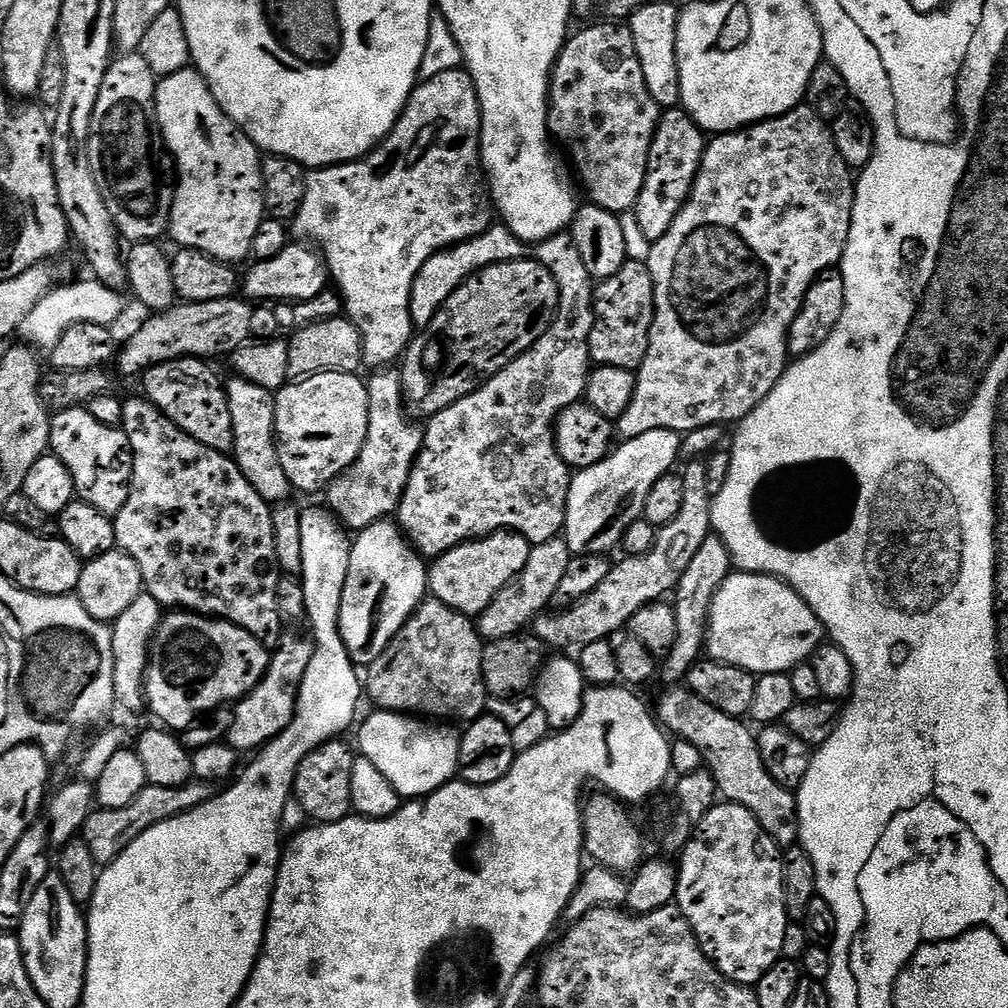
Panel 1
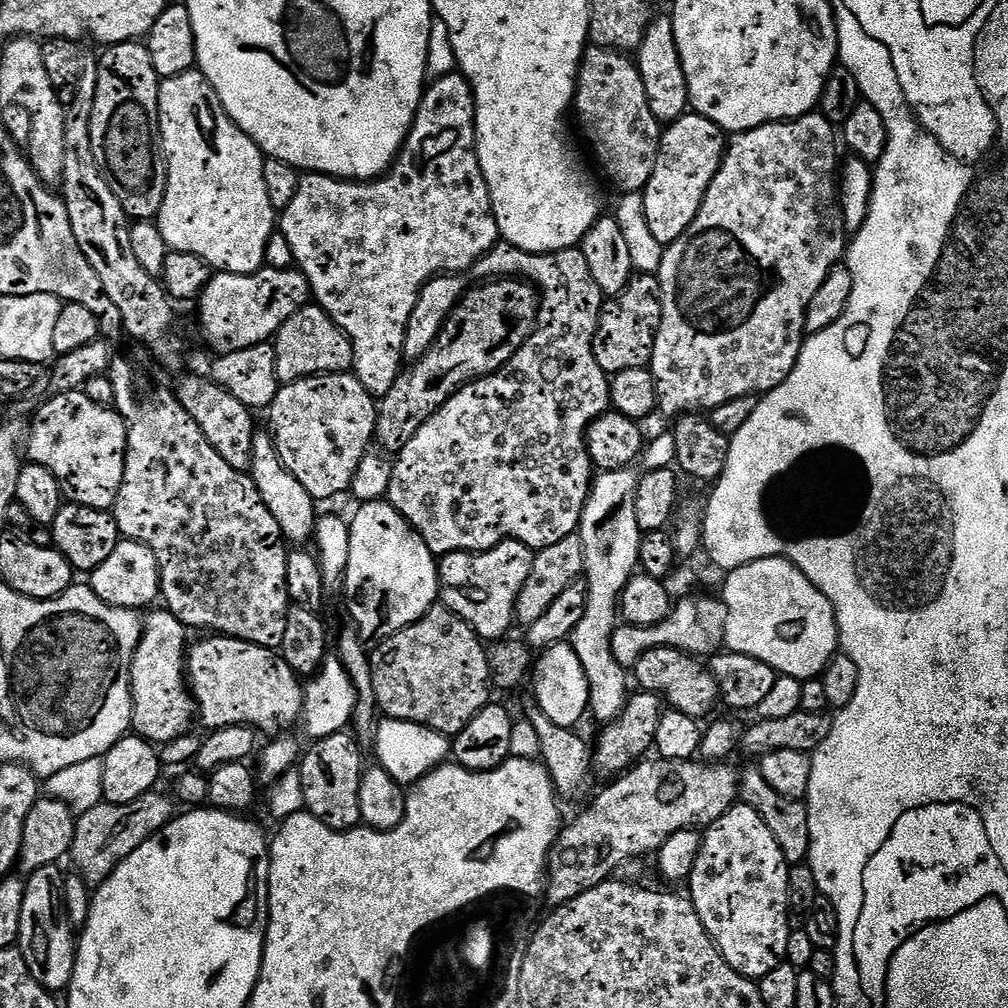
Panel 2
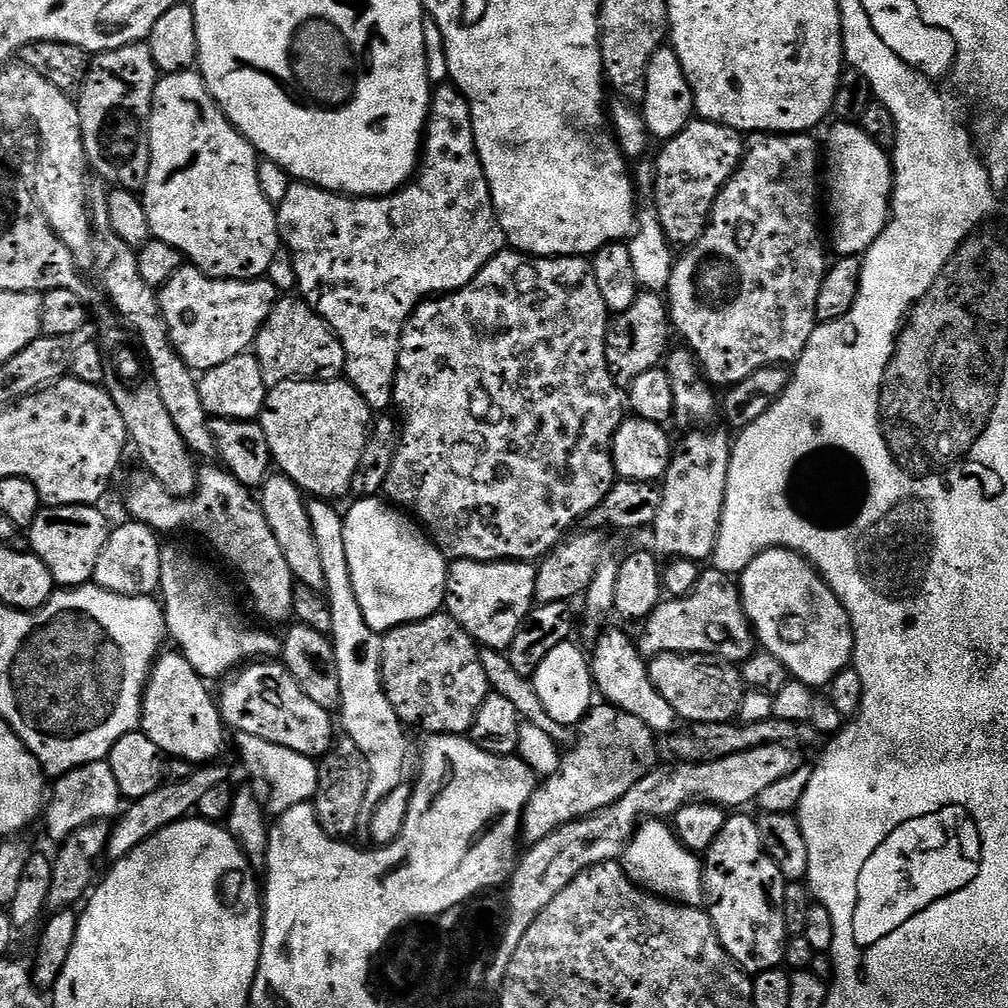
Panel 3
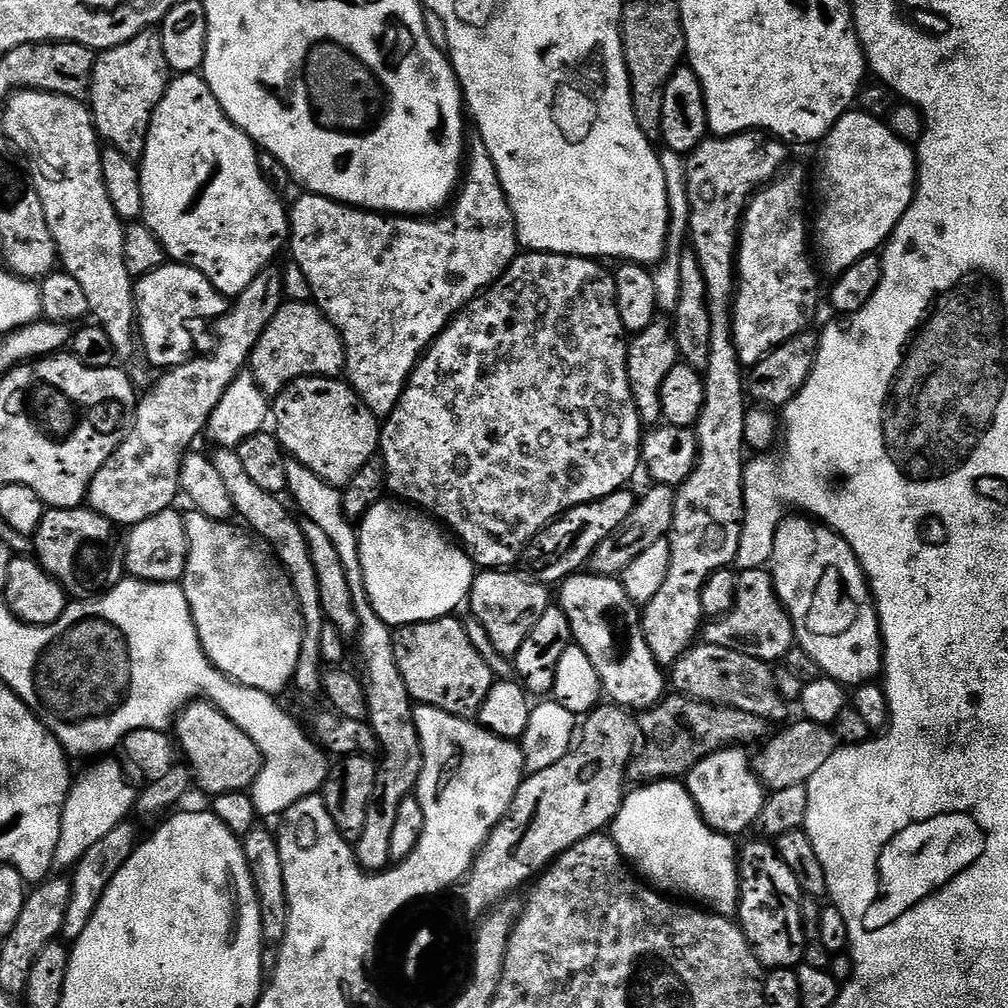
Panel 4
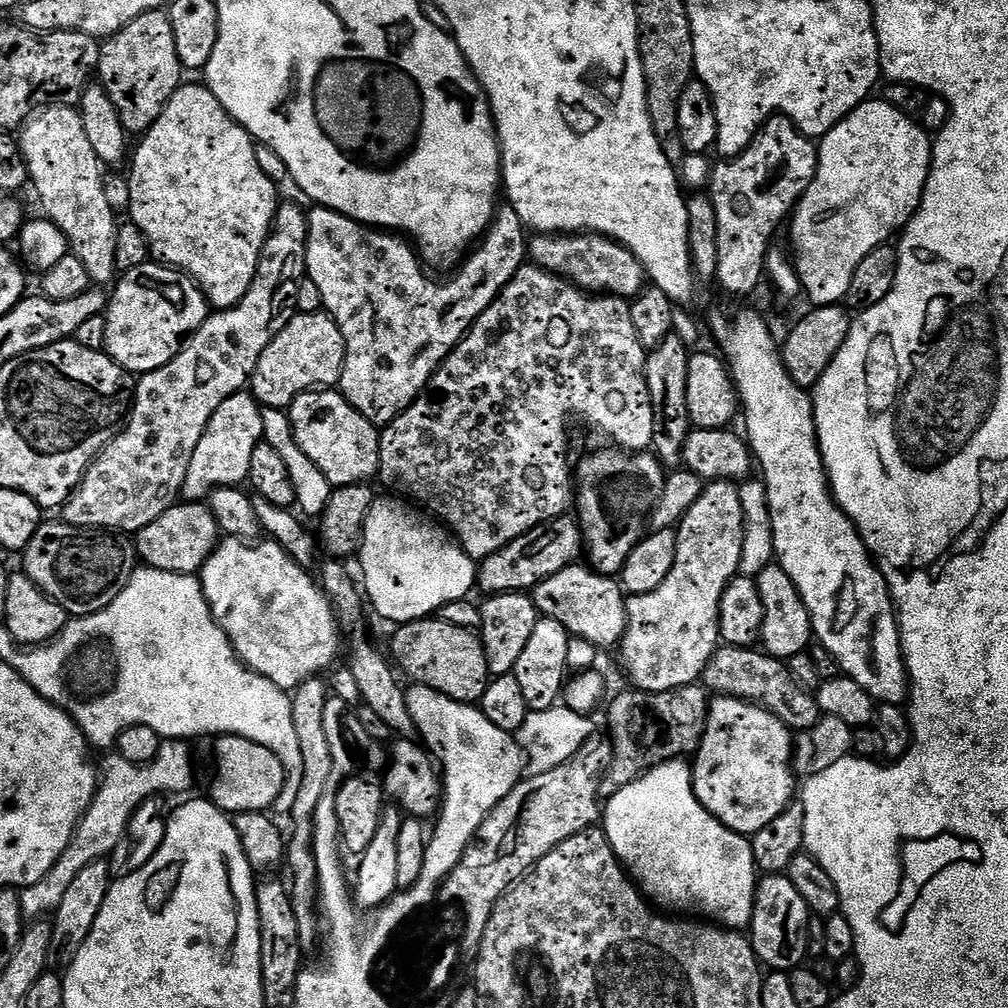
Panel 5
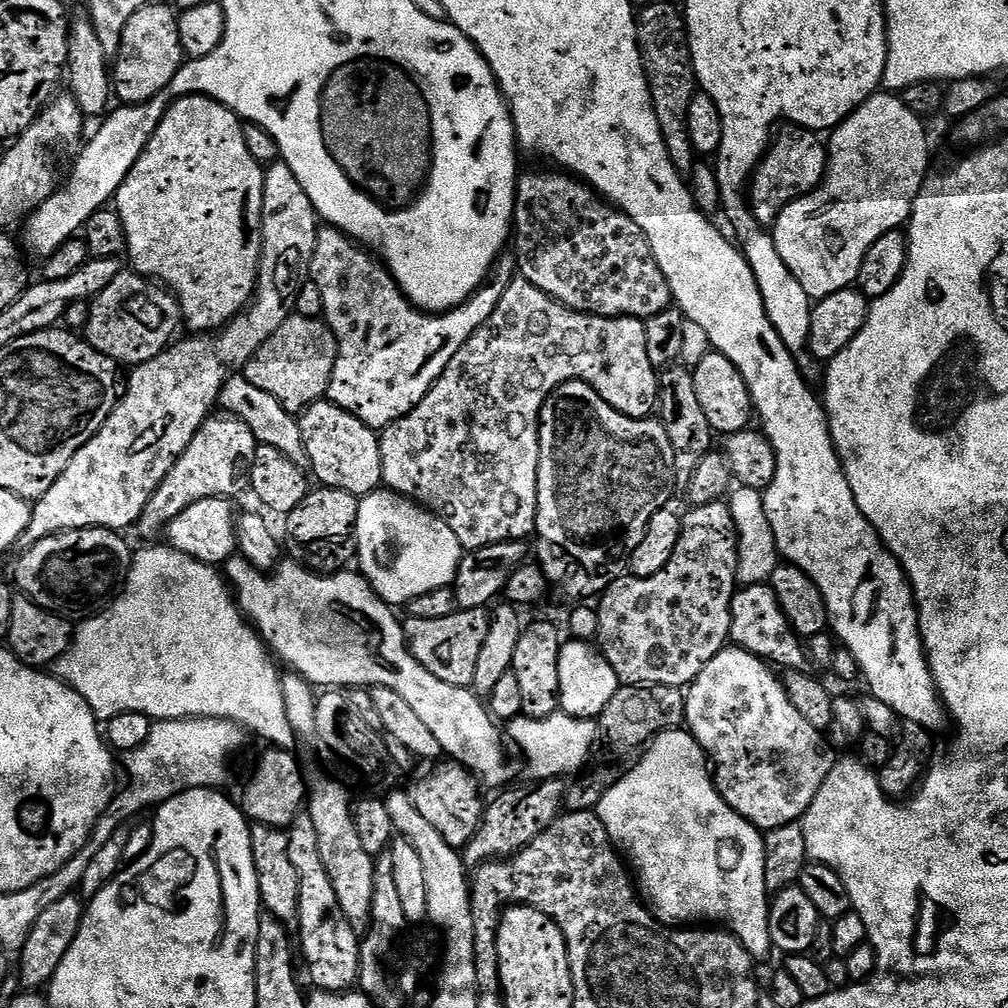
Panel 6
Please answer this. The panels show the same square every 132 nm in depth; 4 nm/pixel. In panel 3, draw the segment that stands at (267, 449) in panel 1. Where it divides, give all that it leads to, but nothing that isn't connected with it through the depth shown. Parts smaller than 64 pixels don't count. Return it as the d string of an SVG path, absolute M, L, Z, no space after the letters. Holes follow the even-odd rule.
M273 474L269 476L263 488L259 489L258 499L266 518L270 522L270 528L274 530L274 536L278 538L278 544L282 546L282 550L286 554L286 562L290 562L293 576L301 584L311 588L323 589L326 581L324 579L322 554L316 541L316 531L312 529L306 493L289 476Z

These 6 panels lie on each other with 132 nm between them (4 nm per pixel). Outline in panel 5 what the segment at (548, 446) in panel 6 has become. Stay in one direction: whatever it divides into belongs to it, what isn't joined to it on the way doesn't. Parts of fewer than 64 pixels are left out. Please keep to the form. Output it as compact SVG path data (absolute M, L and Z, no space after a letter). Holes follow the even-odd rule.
M607 446L601 452L592 452L580 464L580 472L574 476L574 516L578 521L586 541L586 548L592 551L591 567L603 576L615 577L624 568L626 558L630 558L630 550L645 533L652 508L664 485L666 475L655 455L647 451L630 452L615 446Z

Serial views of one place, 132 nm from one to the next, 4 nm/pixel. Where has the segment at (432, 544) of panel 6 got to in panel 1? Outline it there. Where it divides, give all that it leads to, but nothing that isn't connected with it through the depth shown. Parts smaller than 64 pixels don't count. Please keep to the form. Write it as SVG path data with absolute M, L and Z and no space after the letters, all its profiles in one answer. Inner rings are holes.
M391 519L379 520L377 524L371 524L369 528L359 529L358 535L352 540L352 553L350 554L350 570L346 574L346 586L342 590L342 610L340 611L340 633L342 634L342 642L346 642L346 650L350 654L352 663L357 666L367 666L373 664L378 658L378 654L382 654L382 650L386 650L386 646L394 638L394 634L398 634L398 630L402 630L402 626L407 620L416 613L416 608L426 598L428 592L428 568L419 552L412 547L411 543L406 539L403 532Z

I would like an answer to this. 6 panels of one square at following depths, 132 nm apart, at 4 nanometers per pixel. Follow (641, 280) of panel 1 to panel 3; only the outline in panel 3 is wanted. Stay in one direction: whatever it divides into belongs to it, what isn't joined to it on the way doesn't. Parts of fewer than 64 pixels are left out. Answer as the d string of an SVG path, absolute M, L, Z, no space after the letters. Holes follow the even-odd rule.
M641 291L640 297L630 310L619 313L611 321L608 330L606 356L612 366L612 376L621 386L630 386L636 378L665 363L670 351L668 343L674 340L672 313L668 311L667 299L658 292Z

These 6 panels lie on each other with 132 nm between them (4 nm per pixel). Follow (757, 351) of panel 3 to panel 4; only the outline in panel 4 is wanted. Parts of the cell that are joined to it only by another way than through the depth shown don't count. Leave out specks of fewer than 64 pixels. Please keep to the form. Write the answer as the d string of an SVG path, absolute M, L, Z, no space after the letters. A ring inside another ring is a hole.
M791 168L752 193L740 221L732 337L745 366L757 364L799 332L809 331L820 300L817 265L808 257L810 220L804 217L804 176Z

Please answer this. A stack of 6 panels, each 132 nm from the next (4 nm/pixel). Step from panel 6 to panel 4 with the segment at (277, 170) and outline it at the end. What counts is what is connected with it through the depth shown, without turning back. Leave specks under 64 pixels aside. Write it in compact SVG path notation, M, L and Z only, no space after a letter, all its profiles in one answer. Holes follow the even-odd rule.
M269 266L262 269L258 274L258 278L254 278L254 282L250 282L250 286L246 286L246 290L242 290L240 296L235 297L231 301L230 307L219 320L215 321L214 328L216 328L216 345L212 348L212 353L209 356L197 355L195 358L188 360L184 364L179 364L176 368L167 369L163 373L164 376L148 393L139 397L134 413L134 423L127 429L123 442L118 446L118 450L114 454L110 454L110 458L106 462L106 466L102 466L102 470L98 470L98 474L94 474L94 482L90 482L90 490L88 491L88 499L86 501L87 507L91 508L93 512L102 514L114 526L131 526L138 522L146 522L146 518L154 518L154 514L162 514L166 509L173 507L177 502L176 496L181 495L180 491L180 467L182 466L182 458L185 452L193 447L192 444L196 440L196 435L203 433L208 427L208 419L214 410L214 406L218 406L218 402L222 402L222 394L226 394L228 387L236 381L236 377L241 372L245 371L246 365L251 361L252 351L258 342L258 338L262 338L262 334L266 330L266 326L270 326L270 322L278 314L281 304L285 303L286 297L284 295L284 273L276 266Z

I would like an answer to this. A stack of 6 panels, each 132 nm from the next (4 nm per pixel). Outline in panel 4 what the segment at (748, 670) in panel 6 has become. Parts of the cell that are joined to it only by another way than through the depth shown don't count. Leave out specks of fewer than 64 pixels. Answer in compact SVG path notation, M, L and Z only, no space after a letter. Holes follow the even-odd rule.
M743 747L719 748L694 765L686 777L688 793L705 822L716 832L733 838L759 821L766 799L766 789L756 774L753 757L744 752L747 751Z

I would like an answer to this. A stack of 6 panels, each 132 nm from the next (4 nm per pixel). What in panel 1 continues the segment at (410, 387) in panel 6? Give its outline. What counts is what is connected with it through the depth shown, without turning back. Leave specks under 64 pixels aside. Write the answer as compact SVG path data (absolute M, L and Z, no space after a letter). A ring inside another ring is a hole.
M460 68L447 70L437 77L417 83L412 90L412 97L404 107L403 114L396 119L396 125L388 131L388 136L381 140L375 148L359 160L352 160L348 164L329 164L327 168L317 168L306 175L306 194L302 198L299 208L296 209L296 219L291 221L290 228L296 232L301 241L313 242L317 240L319 251L328 266L328 275L335 291L340 293L344 301L344 312L347 319L357 328L362 338L364 364L372 370L384 370L395 365L403 357L414 335L414 325L410 318L410 290L414 286L414 278L418 270L430 259L435 252L443 252L454 244L474 238L482 234L494 223L494 205L486 183L486 173L480 159L480 103L476 97L476 84L472 75Z

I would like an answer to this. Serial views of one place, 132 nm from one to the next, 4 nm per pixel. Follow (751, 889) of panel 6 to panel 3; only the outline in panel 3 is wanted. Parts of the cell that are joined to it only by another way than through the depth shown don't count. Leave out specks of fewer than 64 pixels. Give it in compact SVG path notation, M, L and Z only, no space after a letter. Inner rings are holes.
M663 819L646 820L628 844L626 871L641 888L673 902L700 906L706 900L706 868L701 857L688 847Z

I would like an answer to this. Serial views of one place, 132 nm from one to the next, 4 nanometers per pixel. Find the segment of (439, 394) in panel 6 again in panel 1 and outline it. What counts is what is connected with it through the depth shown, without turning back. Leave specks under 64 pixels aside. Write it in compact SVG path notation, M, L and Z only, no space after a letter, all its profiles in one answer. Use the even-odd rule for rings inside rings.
M496 222L474 238L445 248L443 252L435 252L422 266L422 270L418 270L410 290L410 318L413 325L417 329L426 327L434 314L438 314L441 306L451 298L454 290L458 290L458 286L462 286L474 270L489 268L491 264L501 264L507 260L523 260L529 255L528 248L529 245L518 239L503 223ZM570 234L552 236L548 240L542 240L531 245L531 259L537 260L542 266L554 274L556 284L560 288L560 305L556 311L556 316L552 320L552 325L546 330L538 342L530 350L526 350L514 362L510 362L496 376L485 380L476 392L470 393L466 398L462 398L457 404L452 404L446 410L442 410L438 415L427 421L424 428L424 447L416 455L414 466L410 470L410 478L406 482L406 490L400 499L398 509L398 527L405 537L410 541L413 548L424 558L435 558L444 552L449 552L452 548L457 548L460 544L466 544L470 540L478 540L481 536L491 536L493 532L516 532L520 536L525 536L531 545L541 544L547 540L557 539L563 533L564 519L566 518L566 506L568 505L568 491L572 485L573 473L556 449L556 433L554 425L556 419L571 404L581 403L584 391L588 385L588 374L590 371L590 357L588 354L588 339L592 333L592 324L596 321L596 309L594 307L594 281L590 270L586 270L586 262L582 262L582 254L578 254L578 246Z

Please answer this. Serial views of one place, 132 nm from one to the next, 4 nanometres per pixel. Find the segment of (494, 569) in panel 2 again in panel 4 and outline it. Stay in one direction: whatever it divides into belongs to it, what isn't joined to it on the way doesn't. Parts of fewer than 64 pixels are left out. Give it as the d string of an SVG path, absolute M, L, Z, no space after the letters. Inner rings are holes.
M484 570L473 580L467 603L472 604L471 615L475 616L478 622L482 622L482 626L486 626L486 634L490 634L494 650L512 658L522 646L522 642L526 642L526 634L534 630L534 622L538 622L538 618L542 618L544 611L550 607L548 592L545 585L515 571Z

